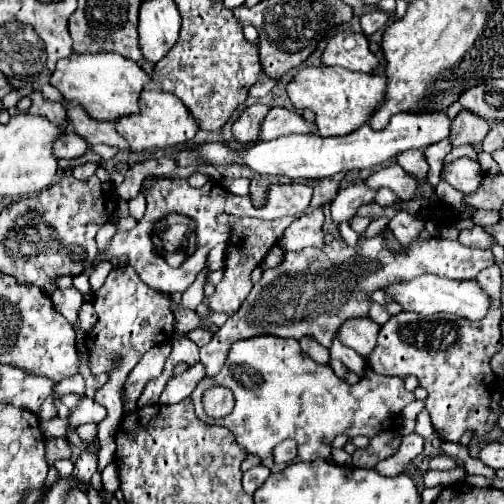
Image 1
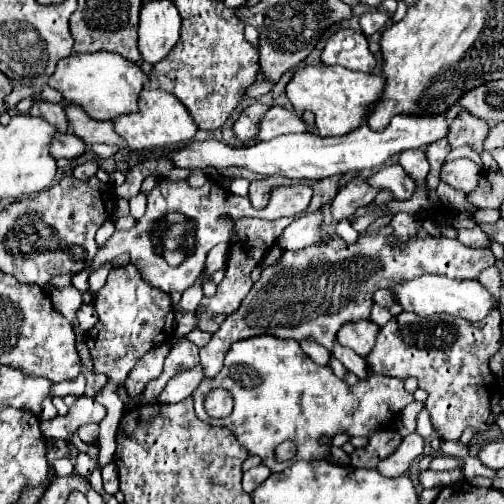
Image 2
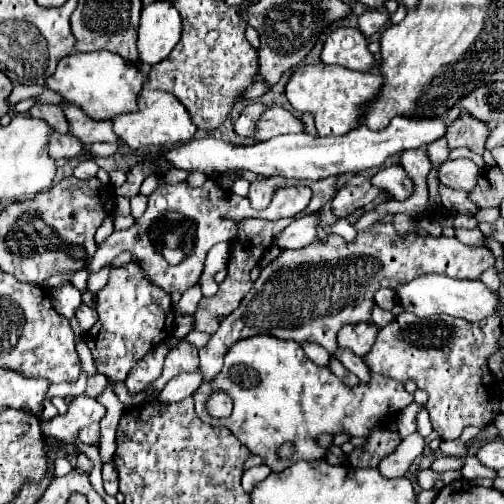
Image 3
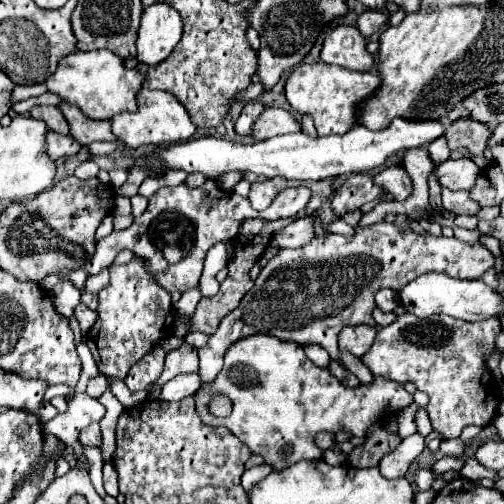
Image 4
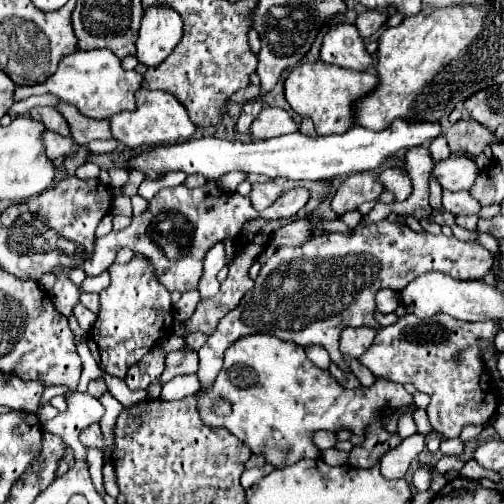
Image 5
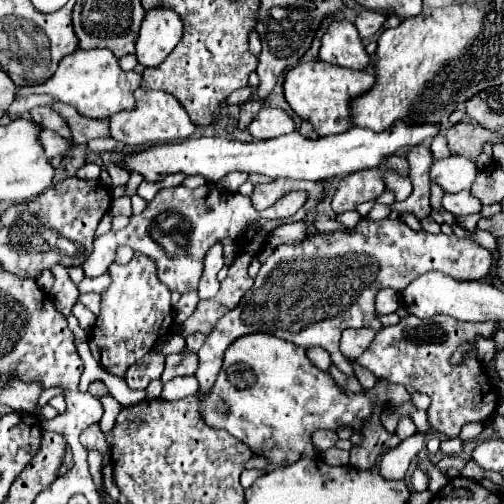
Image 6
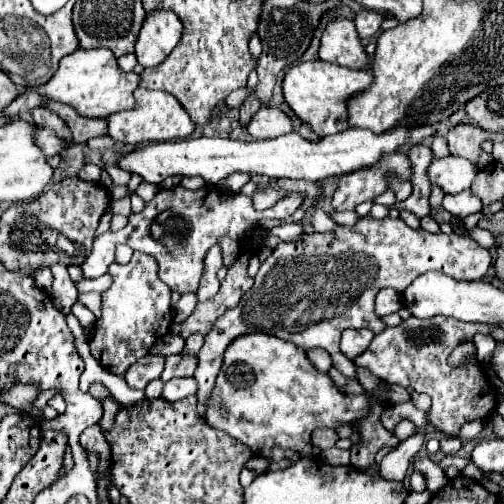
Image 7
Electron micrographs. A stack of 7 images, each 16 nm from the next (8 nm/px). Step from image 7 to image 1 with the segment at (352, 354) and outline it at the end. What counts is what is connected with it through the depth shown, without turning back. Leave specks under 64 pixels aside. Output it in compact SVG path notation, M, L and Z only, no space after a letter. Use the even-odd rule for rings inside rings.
M364 318L364 320L348 320L340 332L338 332L338 338L344 346L356 350L360 356L368 356L372 352L372 348L376 346L376 338L378 338L378 330L380 326L370 320L370 318Z

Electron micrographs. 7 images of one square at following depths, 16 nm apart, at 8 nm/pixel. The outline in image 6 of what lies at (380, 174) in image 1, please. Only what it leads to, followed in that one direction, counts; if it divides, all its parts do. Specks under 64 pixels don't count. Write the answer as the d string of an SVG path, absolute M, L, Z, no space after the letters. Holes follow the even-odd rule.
M386 172L386 174L384 174L384 180L386 180L388 190L392 190L392 192L396 194L396 200L398 200L398 202L400 202L400 200L406 200L406 198L410 196L412 184L410 184L408 178L398 176L396 172Z

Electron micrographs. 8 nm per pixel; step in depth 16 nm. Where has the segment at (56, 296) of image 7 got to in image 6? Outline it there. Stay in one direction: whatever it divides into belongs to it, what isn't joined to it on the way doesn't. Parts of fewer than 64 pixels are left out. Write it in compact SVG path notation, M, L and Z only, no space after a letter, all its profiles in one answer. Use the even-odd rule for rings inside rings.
M62 264L52 266L52 274L54 274L54 286L50 290L50 298L56 304L56 308L64 312L64 316L68 316L72 312L72 306L78 302L78 288L70 280Z

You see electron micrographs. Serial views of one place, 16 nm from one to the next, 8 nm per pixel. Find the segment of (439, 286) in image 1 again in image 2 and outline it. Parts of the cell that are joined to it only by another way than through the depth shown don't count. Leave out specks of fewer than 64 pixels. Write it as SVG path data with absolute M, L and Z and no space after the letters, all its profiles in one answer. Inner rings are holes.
M424 274L420 278L410 280L408 284L398 284L396 288L390 288L394 292L396 302L406 310L414 312L418 316L430 316L438 312L446 312L470 322L486 318L492 308L496 306L496 298L478 282L478 280L452 280L448 276L438 274Z

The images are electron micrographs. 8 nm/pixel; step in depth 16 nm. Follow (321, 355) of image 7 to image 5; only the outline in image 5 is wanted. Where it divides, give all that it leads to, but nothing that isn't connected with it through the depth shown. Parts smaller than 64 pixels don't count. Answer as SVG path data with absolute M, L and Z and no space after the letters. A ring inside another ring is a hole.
M312 346L312 348L306 348L306 356L322 370L326 370L330 366L330 356L328 352L324 352L324 348L320 346Z

